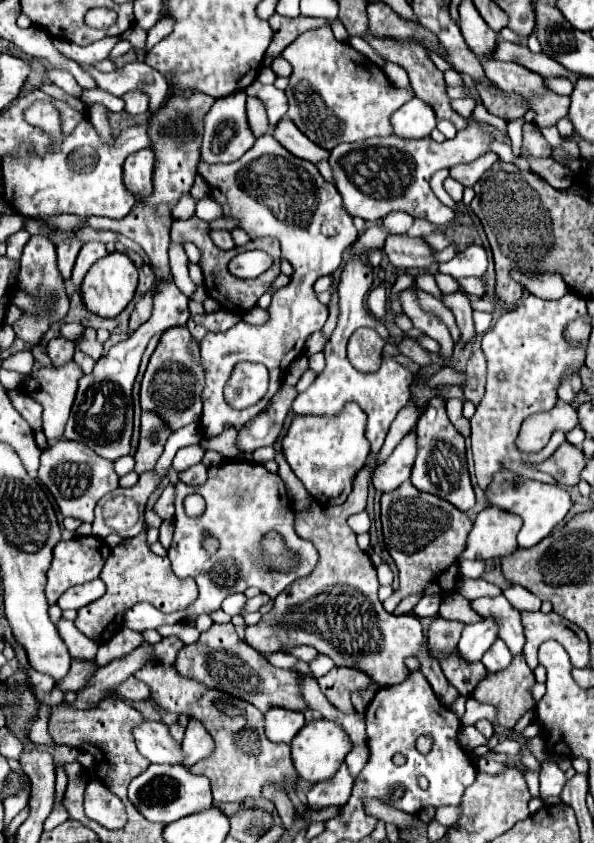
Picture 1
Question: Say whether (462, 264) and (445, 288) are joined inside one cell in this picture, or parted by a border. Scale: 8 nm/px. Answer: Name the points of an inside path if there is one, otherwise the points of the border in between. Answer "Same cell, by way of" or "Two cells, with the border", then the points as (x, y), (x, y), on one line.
Two cells, with the border (435, 270), (450, 275), (452, 276), (452, 278), (455, 278), (458, 281)

